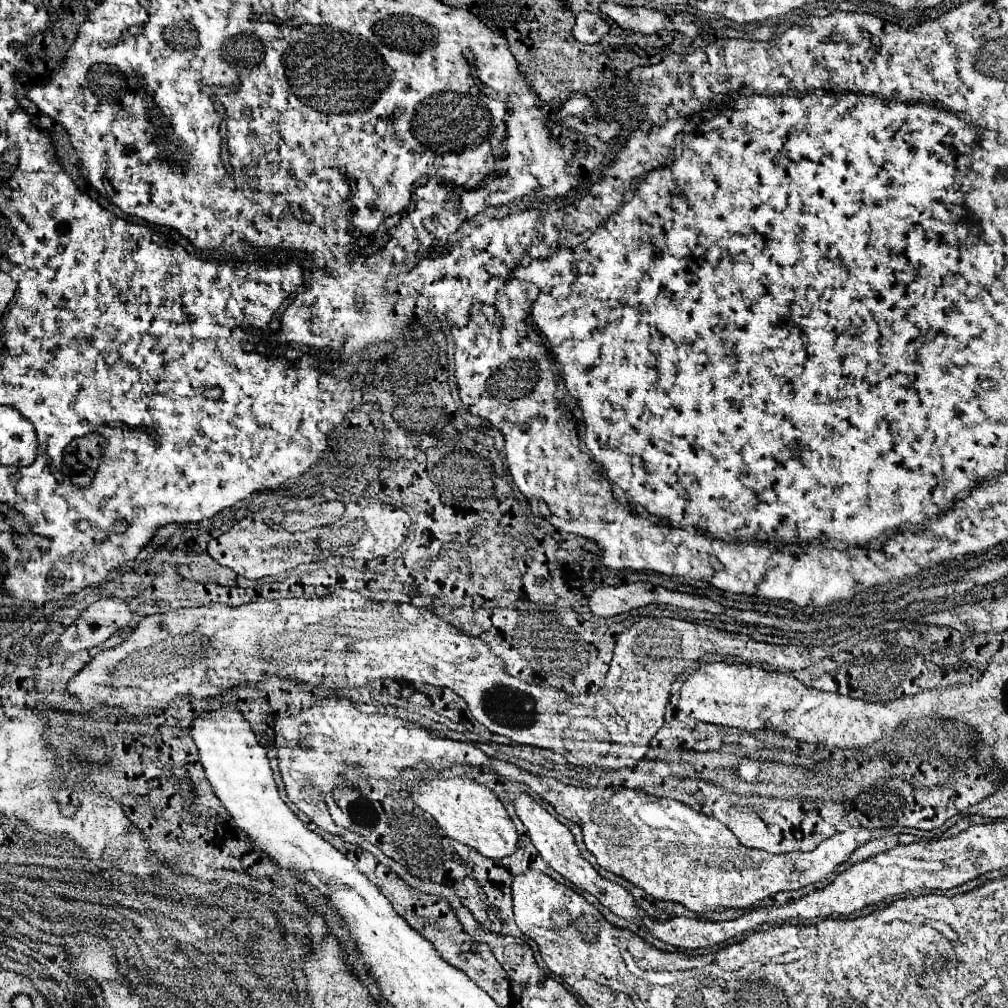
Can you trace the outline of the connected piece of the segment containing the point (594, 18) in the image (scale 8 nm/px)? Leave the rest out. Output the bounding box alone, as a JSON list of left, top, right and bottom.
[572,12,610,44]

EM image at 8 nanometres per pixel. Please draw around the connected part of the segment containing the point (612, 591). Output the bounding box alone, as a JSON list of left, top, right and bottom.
[588,582,724,618]

